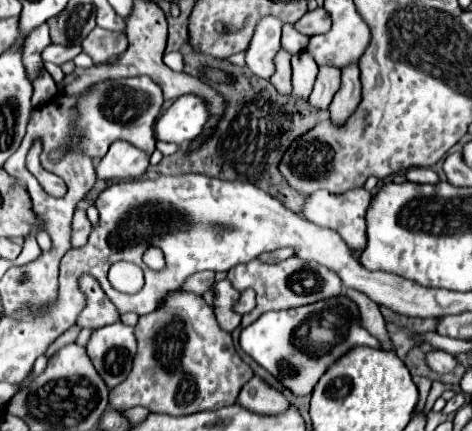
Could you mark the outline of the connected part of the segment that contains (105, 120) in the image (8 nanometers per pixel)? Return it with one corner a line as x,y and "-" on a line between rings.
144,75
134,79
96,83
78,103
80,119
76,121
76,127
82,133
82,141
78,149
94,159
102,159
114,141
128,141
134,147
152,155
156,149
152,125
160,115
162,103
164,103
162,89
150,77

